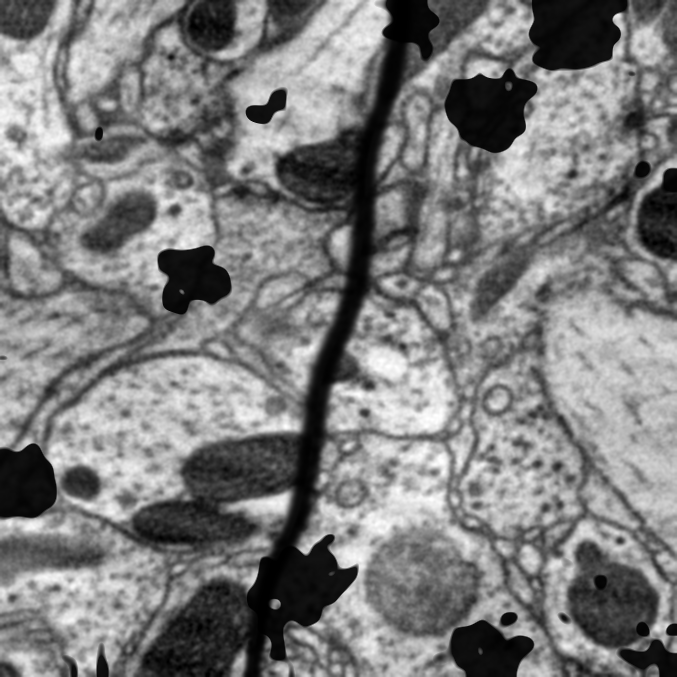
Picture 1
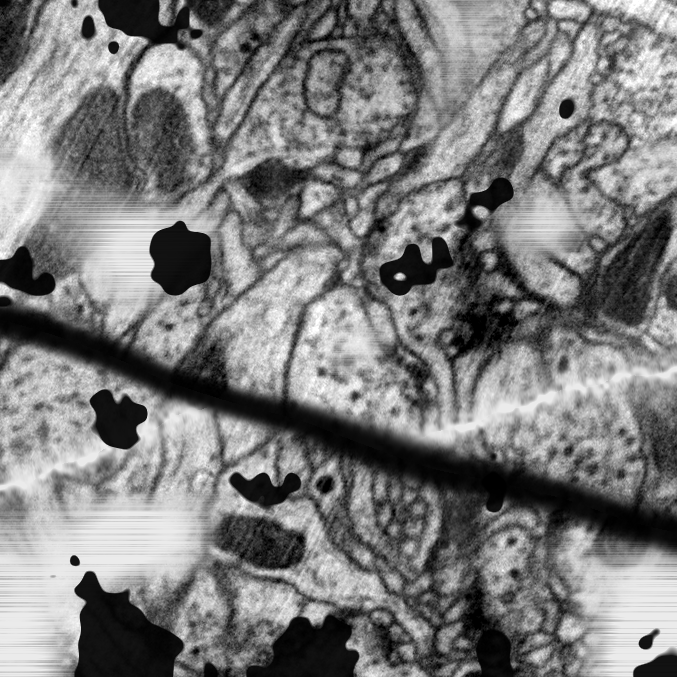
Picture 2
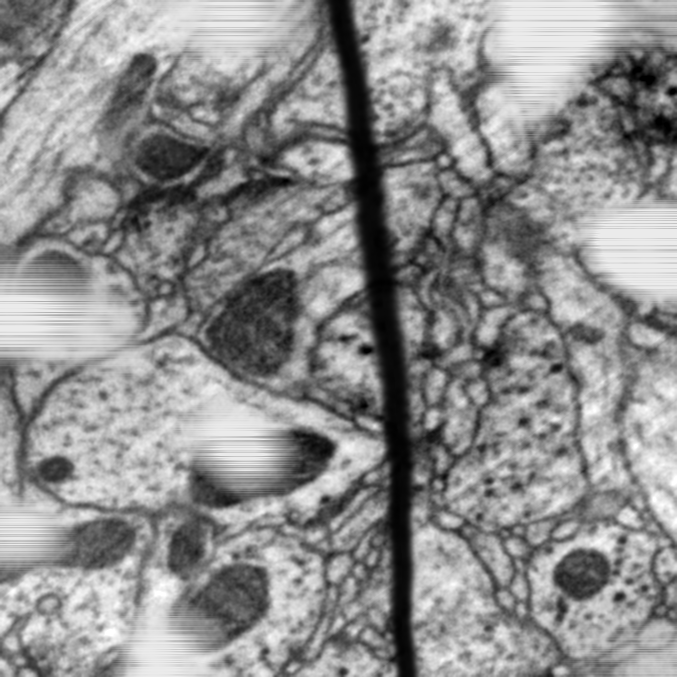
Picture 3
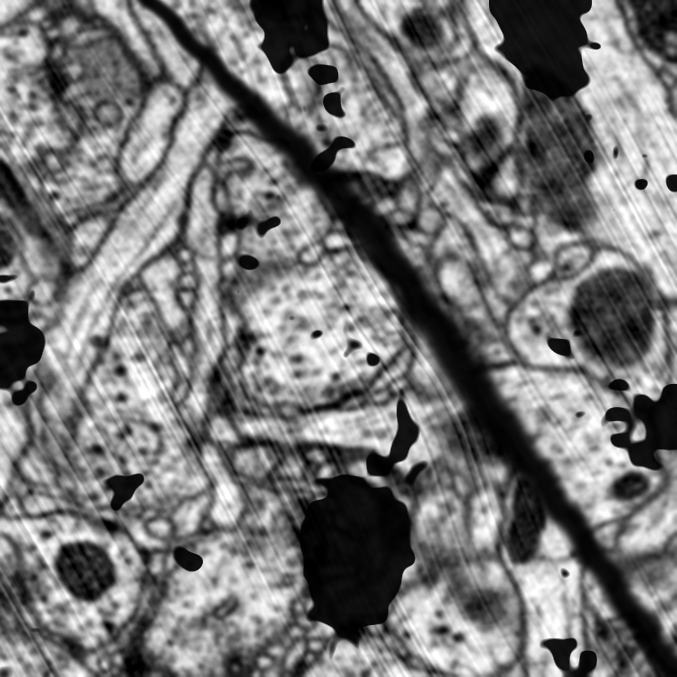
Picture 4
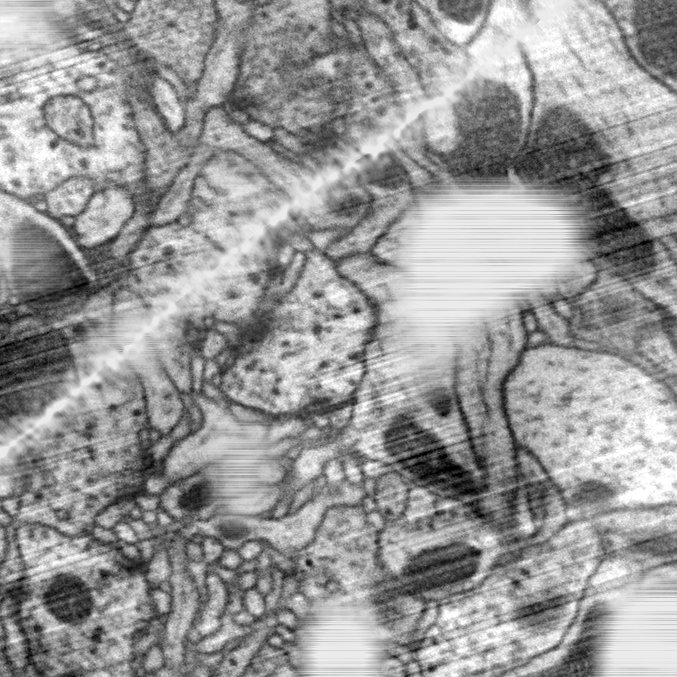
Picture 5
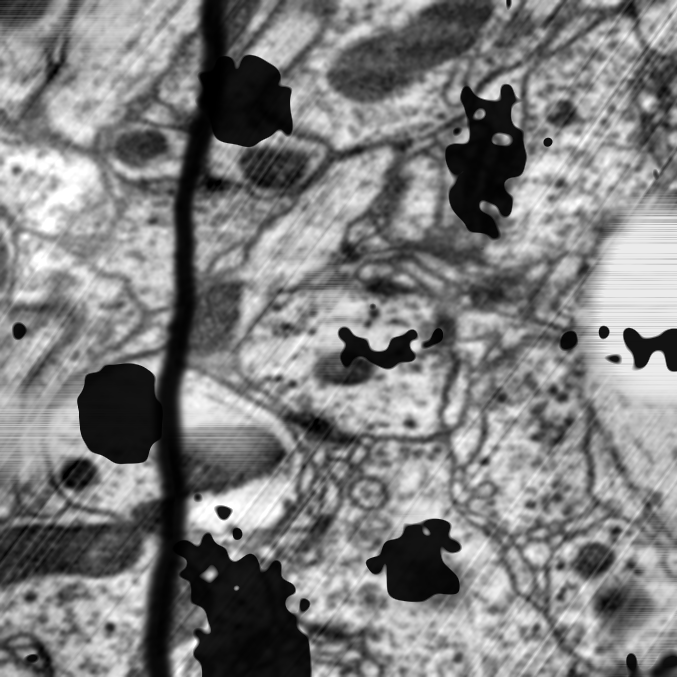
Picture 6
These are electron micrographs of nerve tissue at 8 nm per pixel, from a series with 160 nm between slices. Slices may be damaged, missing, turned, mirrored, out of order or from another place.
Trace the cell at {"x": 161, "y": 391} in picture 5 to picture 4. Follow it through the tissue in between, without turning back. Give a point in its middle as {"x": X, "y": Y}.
{"x": 158, "y": 276}

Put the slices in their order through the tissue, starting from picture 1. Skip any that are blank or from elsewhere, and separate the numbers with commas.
1, 6, 3, 4, 2, 5

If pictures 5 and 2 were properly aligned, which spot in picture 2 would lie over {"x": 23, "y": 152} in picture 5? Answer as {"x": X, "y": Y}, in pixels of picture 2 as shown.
{"x": 646, "y": 175}

